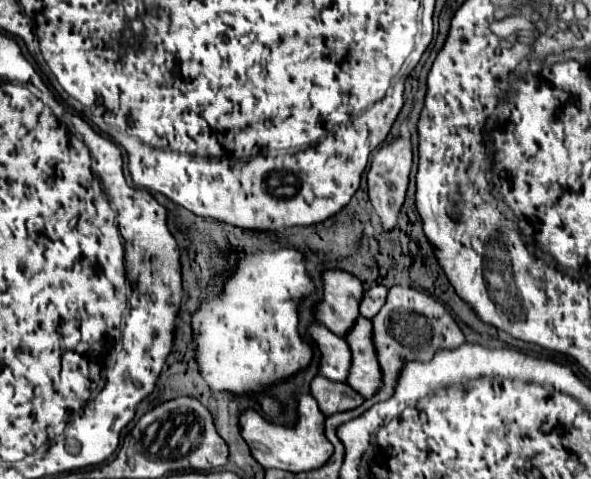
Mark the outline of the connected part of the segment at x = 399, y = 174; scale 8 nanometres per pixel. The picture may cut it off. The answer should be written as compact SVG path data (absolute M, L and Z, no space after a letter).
M396 137L392 143L382 145L372 159L372 167L368 171L368 195L370 195L372 207L382 219L384 229L392 229L396 225L396 217L408 189L410 167L412 167L412 143L408 137Z

